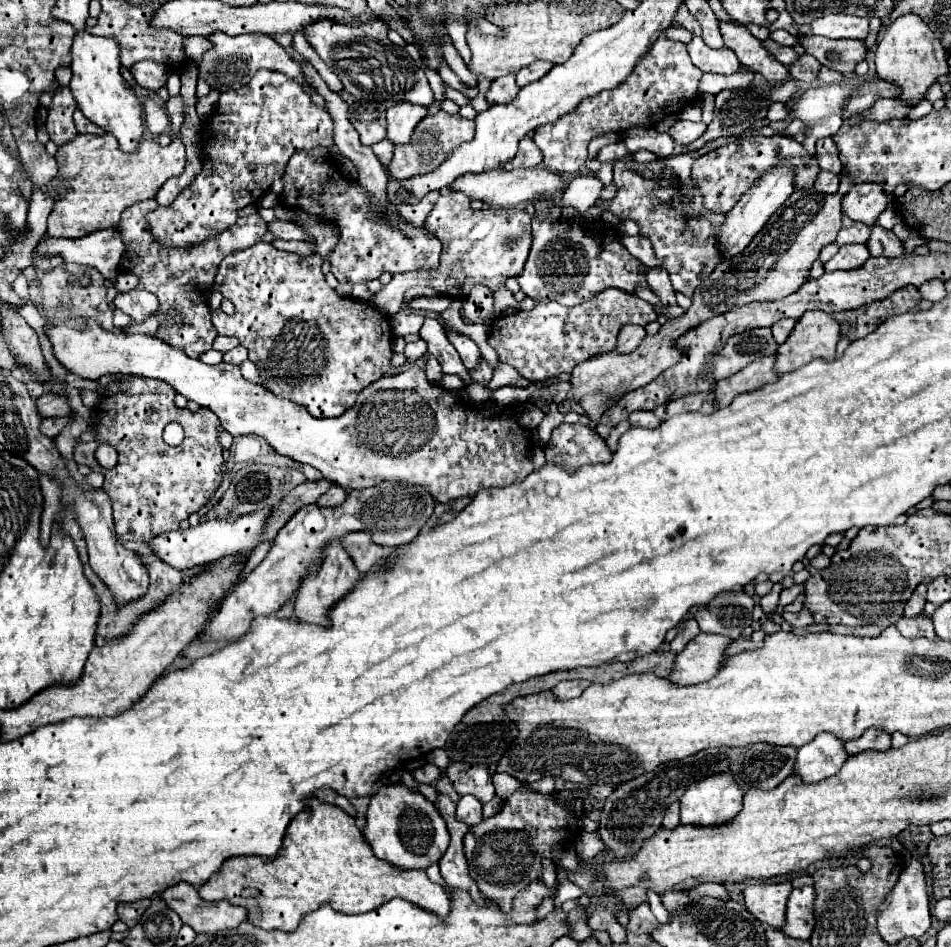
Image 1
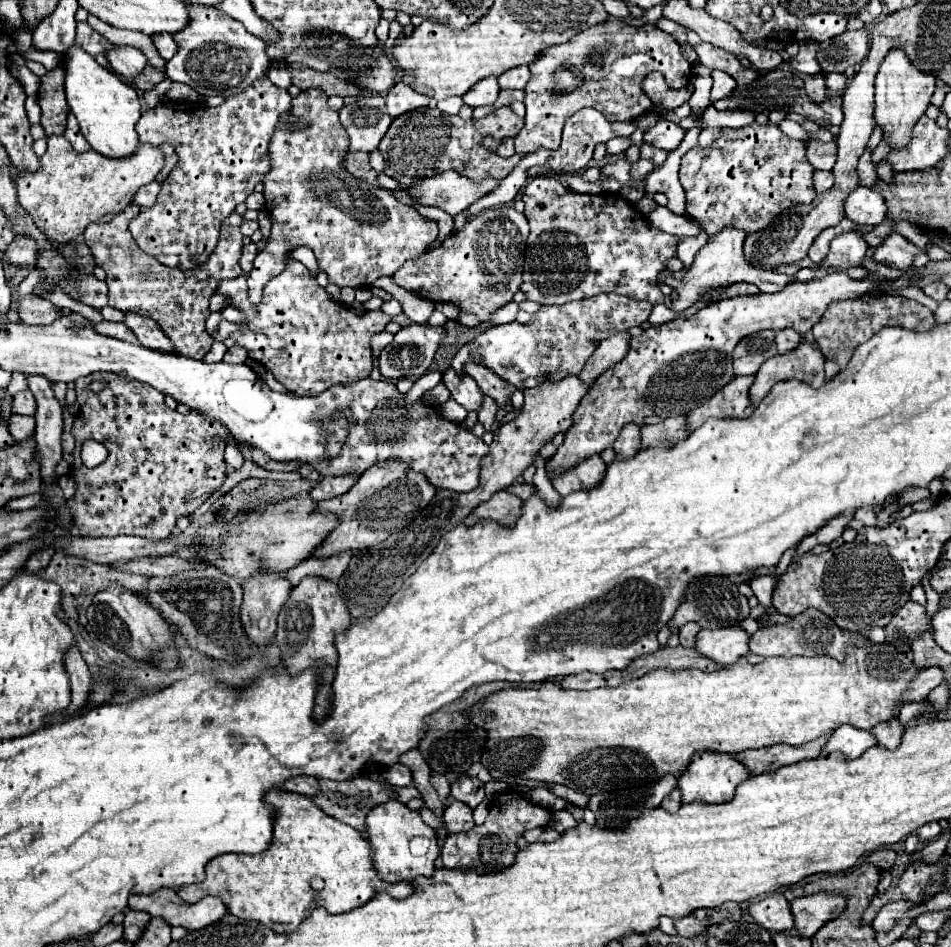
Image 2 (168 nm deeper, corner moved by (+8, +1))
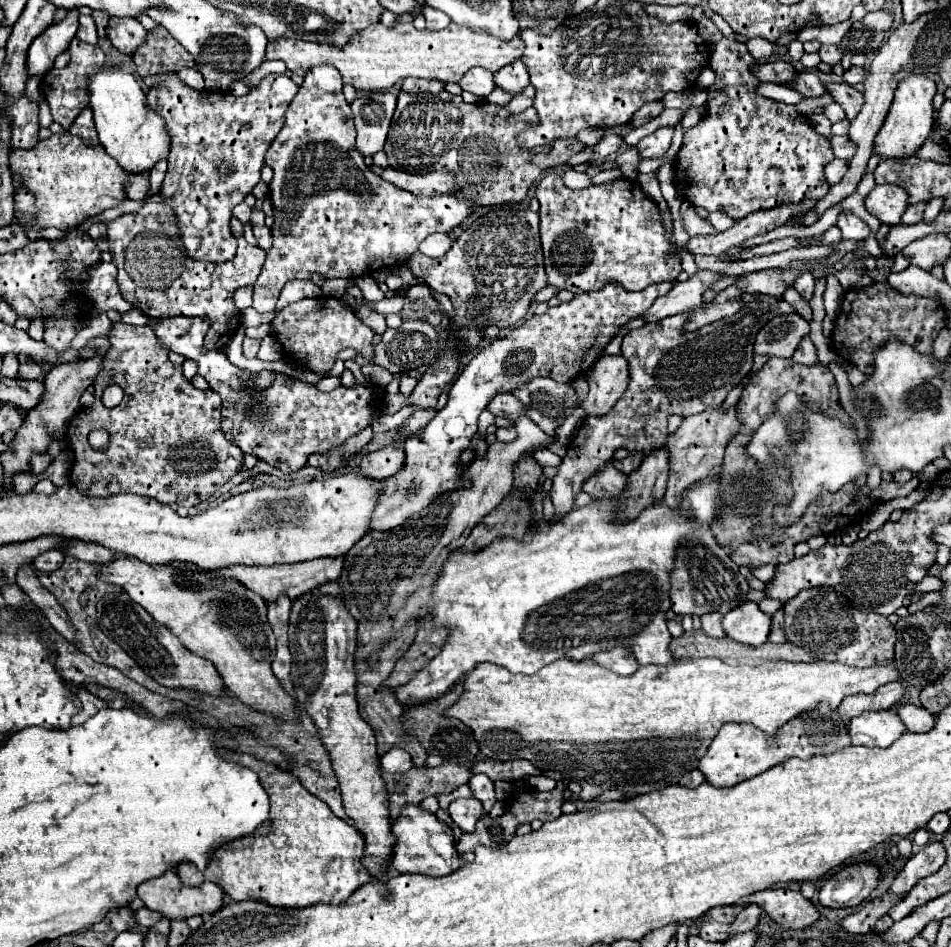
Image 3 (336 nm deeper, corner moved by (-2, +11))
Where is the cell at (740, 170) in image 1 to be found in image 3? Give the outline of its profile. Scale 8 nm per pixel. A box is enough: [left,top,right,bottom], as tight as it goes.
[674,37,834,219]

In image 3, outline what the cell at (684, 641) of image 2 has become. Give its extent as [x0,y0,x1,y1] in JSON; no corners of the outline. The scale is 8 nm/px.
[700,613,724,637]

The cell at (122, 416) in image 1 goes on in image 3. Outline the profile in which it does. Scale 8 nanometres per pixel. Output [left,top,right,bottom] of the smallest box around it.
[66,323,244,507]

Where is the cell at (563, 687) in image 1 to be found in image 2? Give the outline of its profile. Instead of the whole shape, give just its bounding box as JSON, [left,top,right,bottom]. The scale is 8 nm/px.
[560,671,604,689]

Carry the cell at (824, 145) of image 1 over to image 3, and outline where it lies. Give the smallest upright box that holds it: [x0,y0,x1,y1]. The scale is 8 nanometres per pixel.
[832,135,856,159]

